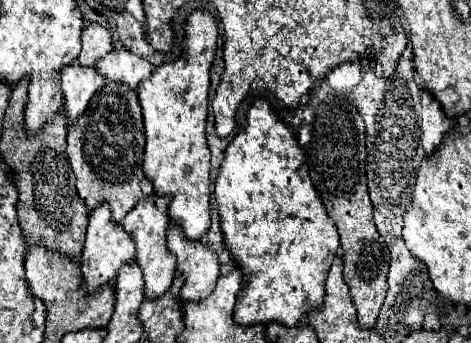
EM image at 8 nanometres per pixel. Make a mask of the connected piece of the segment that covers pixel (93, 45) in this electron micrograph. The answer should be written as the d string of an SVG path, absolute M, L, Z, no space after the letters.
M88 24L82 34L82 52L78 56L80 64L96 66L96 62L112 50L112 30L100 24Z

